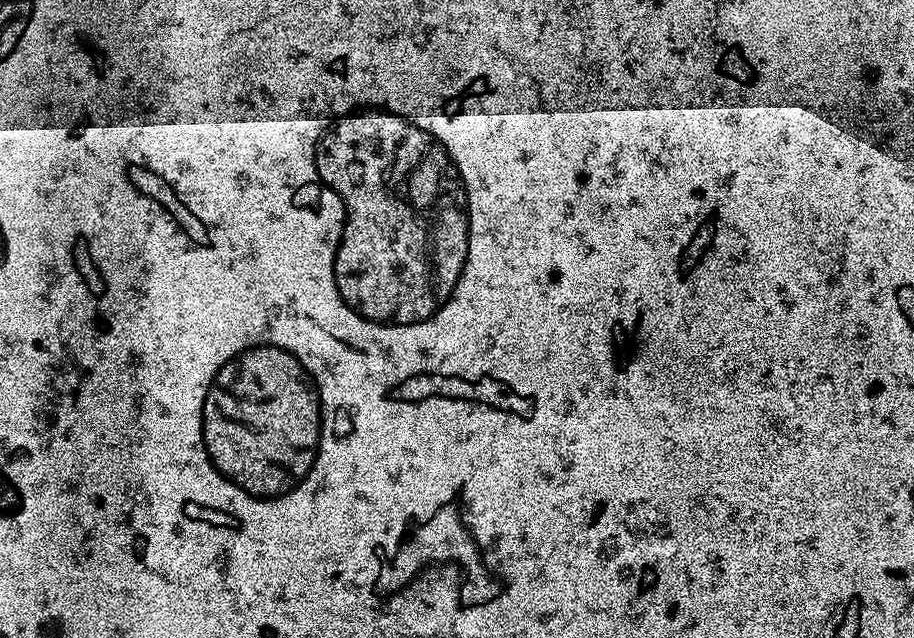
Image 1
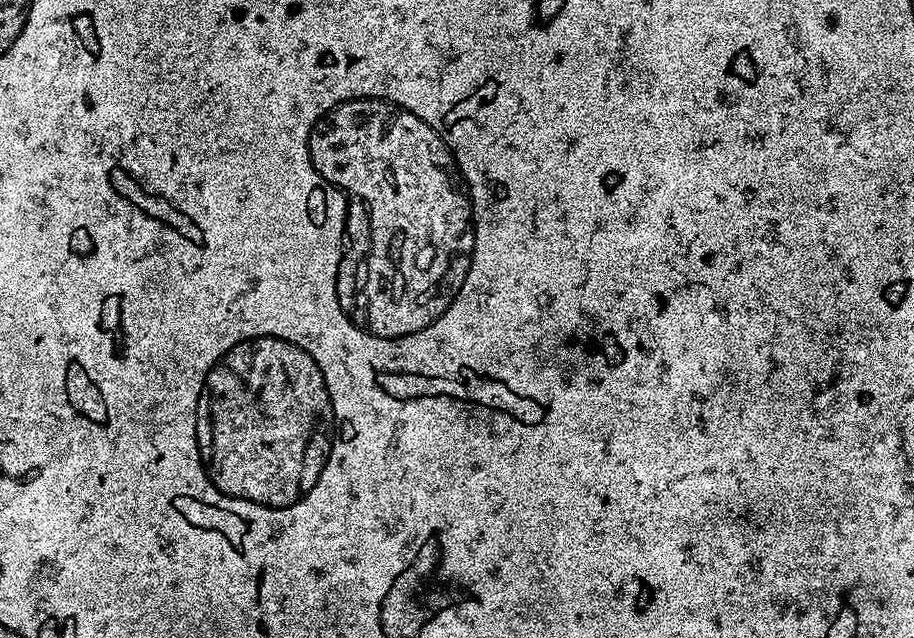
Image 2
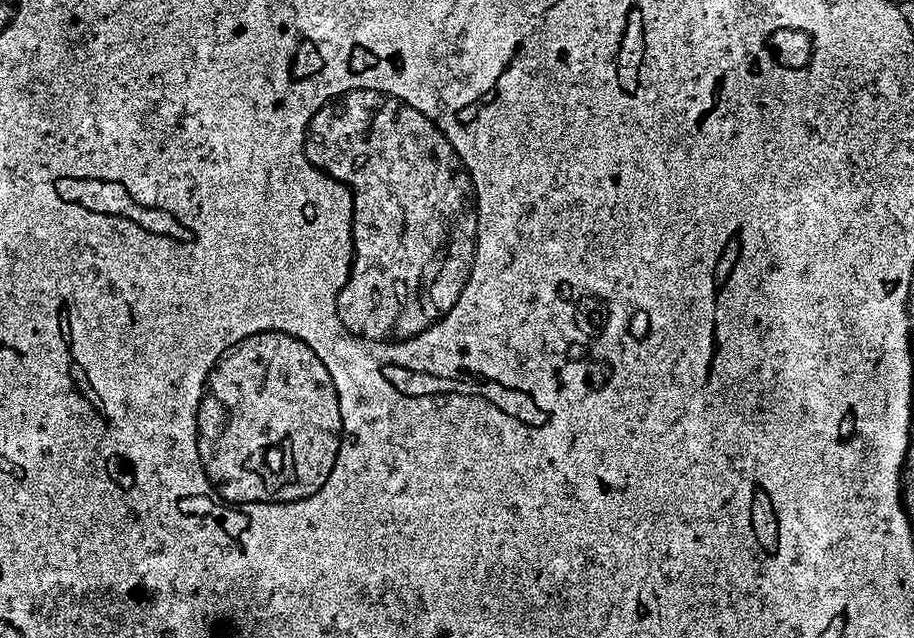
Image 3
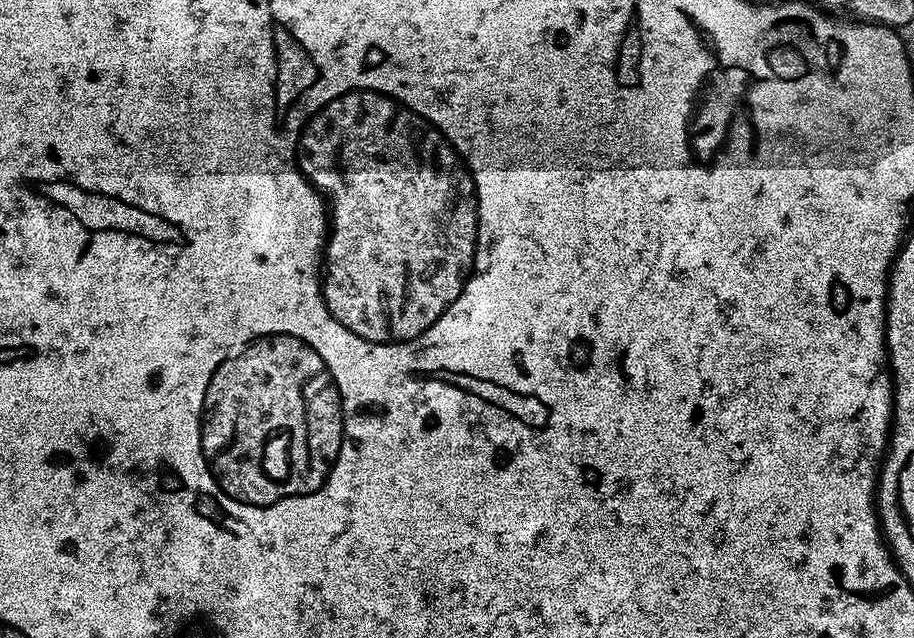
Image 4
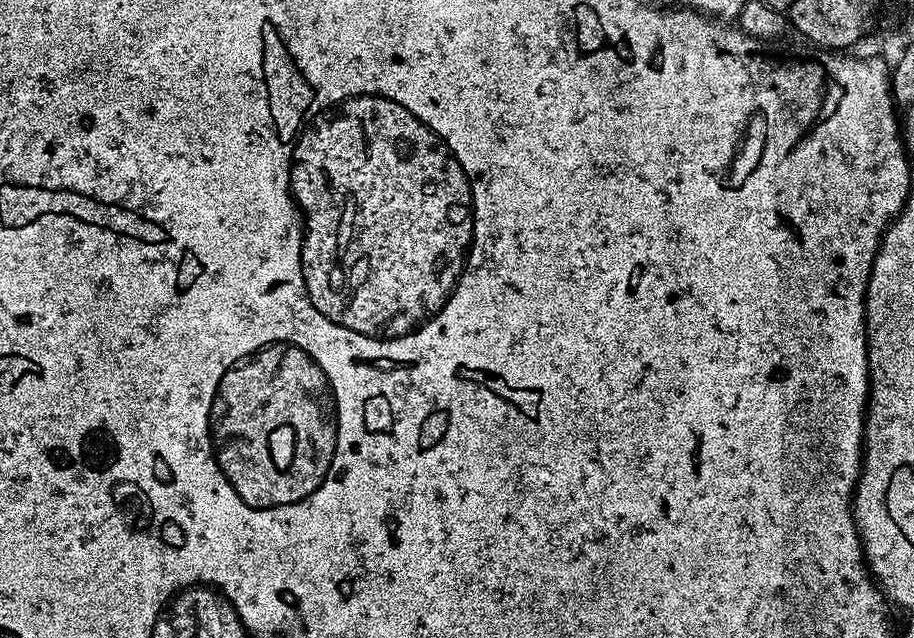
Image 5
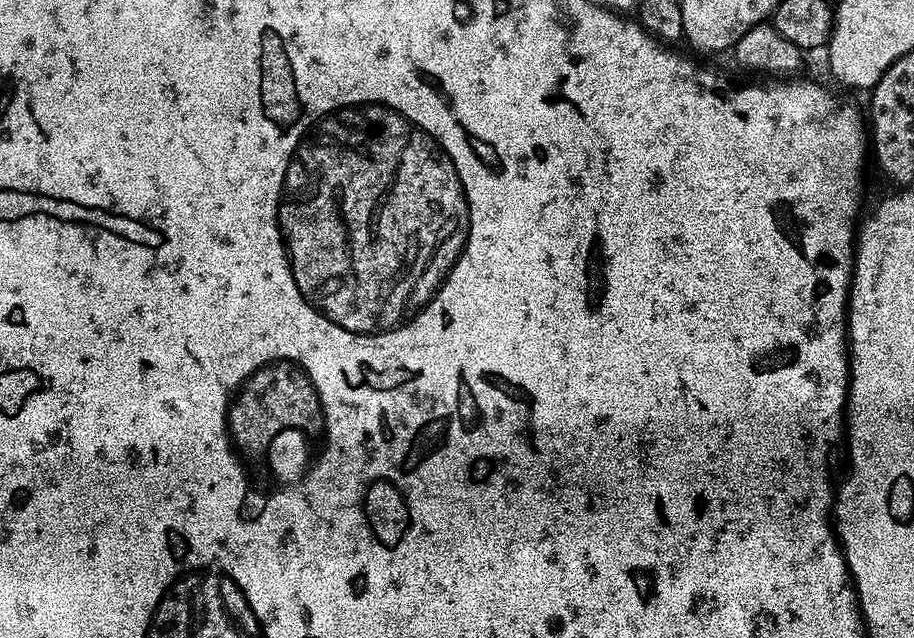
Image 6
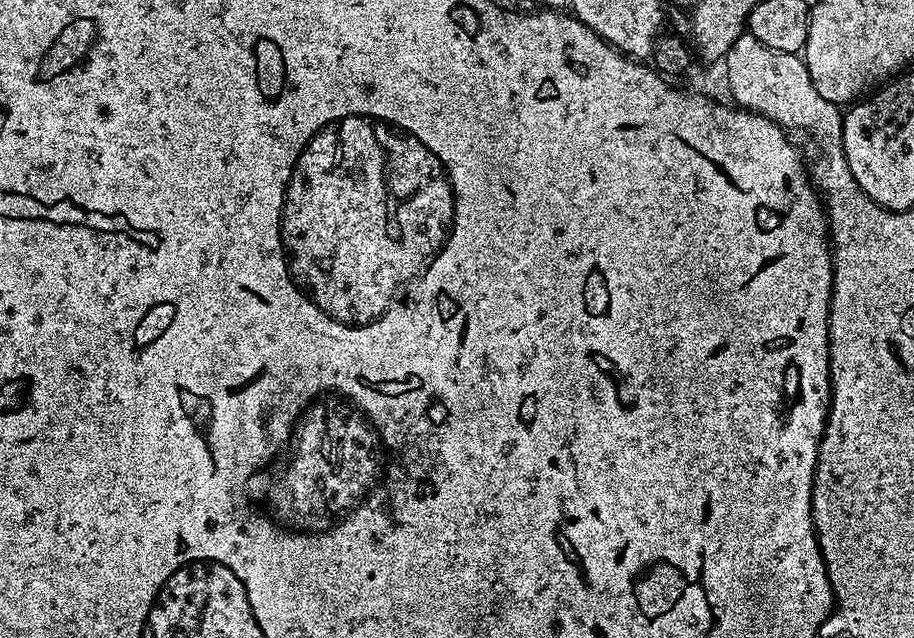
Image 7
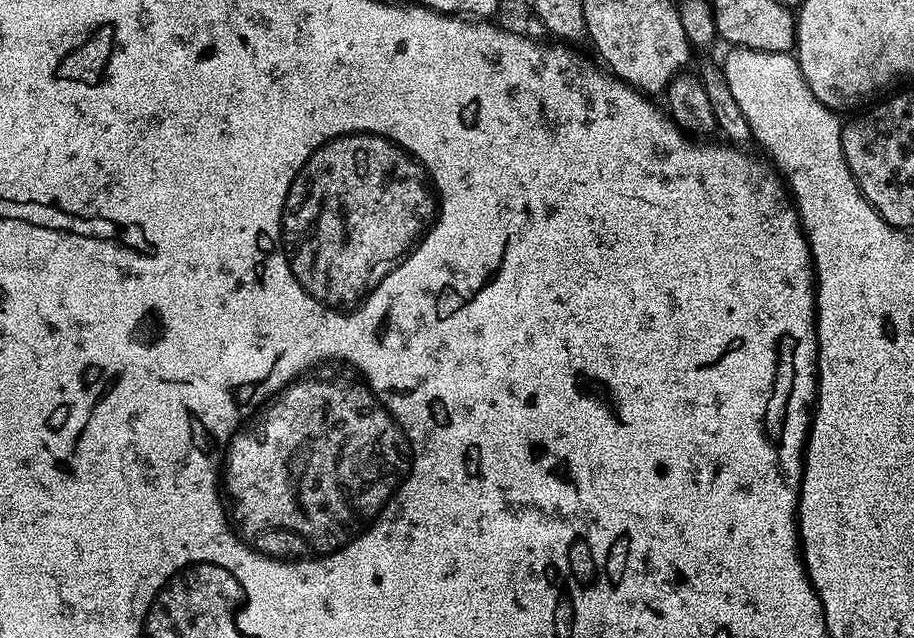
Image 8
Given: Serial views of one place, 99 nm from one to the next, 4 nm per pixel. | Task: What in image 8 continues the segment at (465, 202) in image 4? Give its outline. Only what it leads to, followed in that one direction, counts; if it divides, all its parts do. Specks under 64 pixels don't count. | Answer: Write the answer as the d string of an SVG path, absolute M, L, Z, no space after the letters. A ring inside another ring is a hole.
M353 132L351 136L336 136L333 140L326 140L317 152L302 166L302 170L294 178L284 203L284 213L280 219L280 234L282 247L288 256L288 265L292 267L294 278L318 302L327 304L330 308L347 309L355 306L368 295L370 289L380 283L386 269L393 262L399 261L415 245L416 241L428 231L438 207L434 189L429 181L428 173L419 160L415 160L409 152L399 148L397 144L386 139L385 136L371 136L369 132Z

